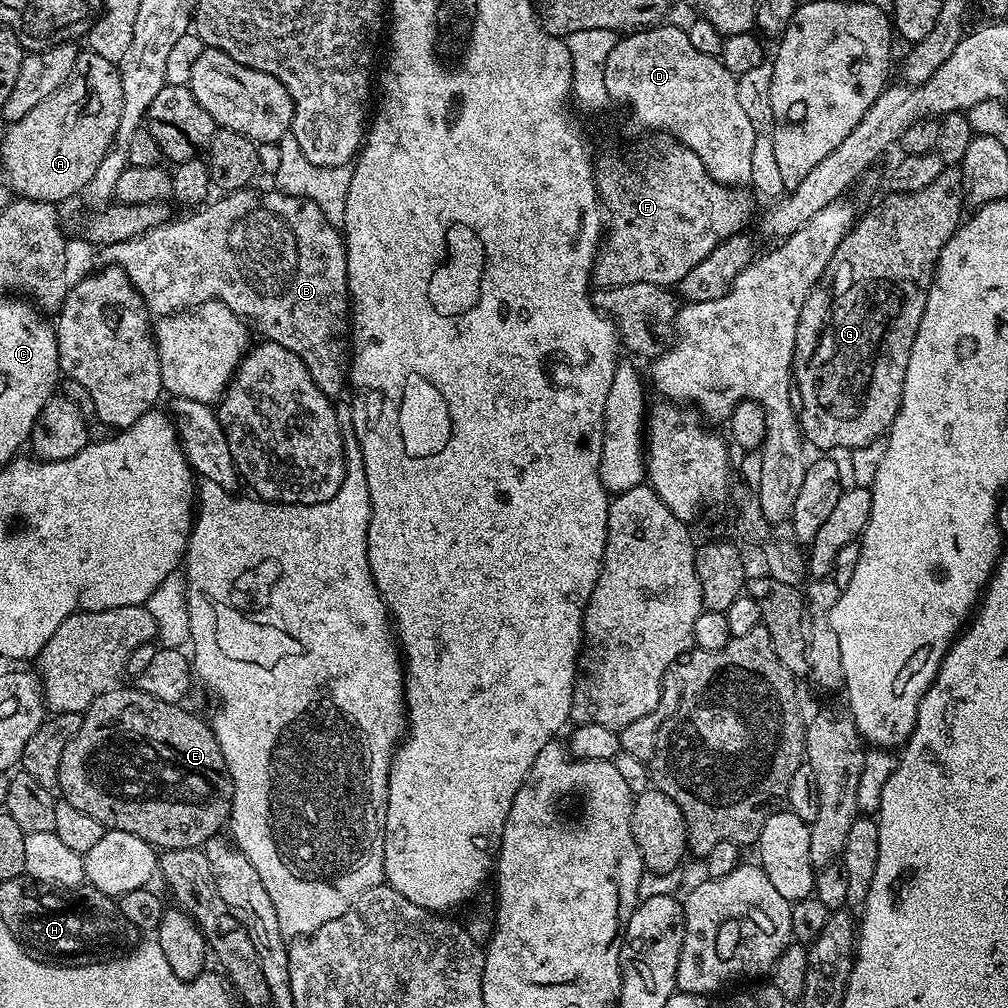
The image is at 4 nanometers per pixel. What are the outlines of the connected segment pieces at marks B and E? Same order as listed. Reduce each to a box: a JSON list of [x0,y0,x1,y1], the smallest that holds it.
[[115,190,350,398],[58,686,234,850]]

